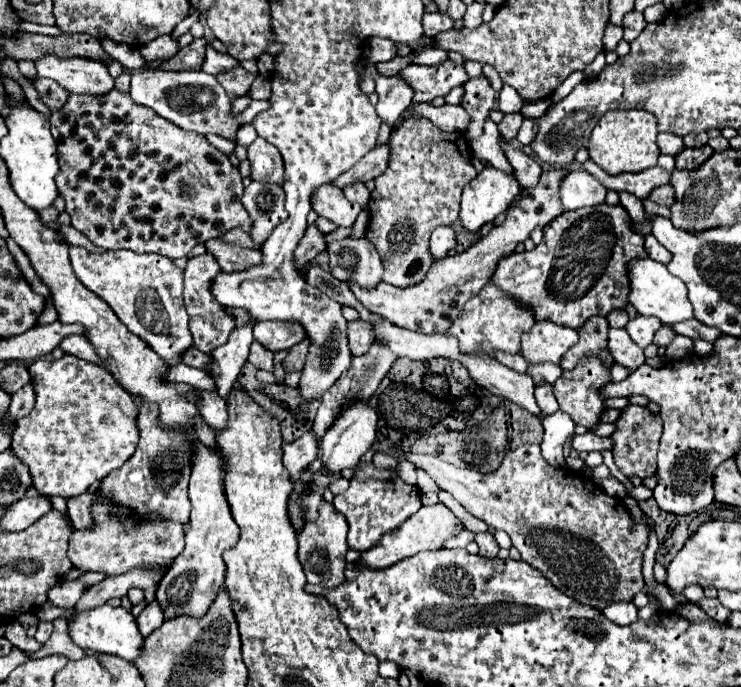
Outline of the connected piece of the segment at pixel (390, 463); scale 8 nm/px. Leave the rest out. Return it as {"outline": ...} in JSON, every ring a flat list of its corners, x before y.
{"outline":[[376,452,372,462,374,462,374,466,378,466,378,468,386,468,386,470,394,470,396,464,398,464,398,460,396,460,392,454,382,454,382,452]]}

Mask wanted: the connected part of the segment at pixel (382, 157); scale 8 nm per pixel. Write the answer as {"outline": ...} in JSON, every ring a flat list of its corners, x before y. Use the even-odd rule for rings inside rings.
{"outline":[[388,144,370,150,352,170,340,174,332,184,336,184,338,188,344,188,348,184,354,182,366,182,366,180,374,180,376,176,380,176,380,172,384,172,384,168,388,166]]}

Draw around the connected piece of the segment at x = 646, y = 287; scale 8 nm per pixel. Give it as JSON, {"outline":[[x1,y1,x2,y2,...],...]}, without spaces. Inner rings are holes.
{"outline":[[636,260,632,262,630,272,630,304,642,314,642,316,656,316,662,324,676,324,684,320,694,318,694,308,686,296,686,286,680,278,668,272,668,268,656,260]]}

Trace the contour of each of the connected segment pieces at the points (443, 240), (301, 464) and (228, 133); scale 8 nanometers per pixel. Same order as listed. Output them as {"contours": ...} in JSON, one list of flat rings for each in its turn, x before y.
{"contours":[[[450,226,436,228,432,232,432,238,430,238,430,254,432,254,432,260,434,262,444,260,454,246,456,246,456,234,454,234,454,230]],[[308,430,296,442,284,444,282,450,284,450,284,466,292,474,292,480,298,480,300,470,318,458,316,434,312,430]],[[146,68,146,70,132,70,130,72,130,98,136,104,152,108,158,116,174,122,184,130,192,130,198,134,218,134,228,140,236,140,236,130,252,122,254,116,268,108,270,100,252,100,246,112,232,118,230,114,230,98,226,96,224,88,218,84,216,76,206,74,202,70,186,70,186,72,166,72,162,68]]]}

